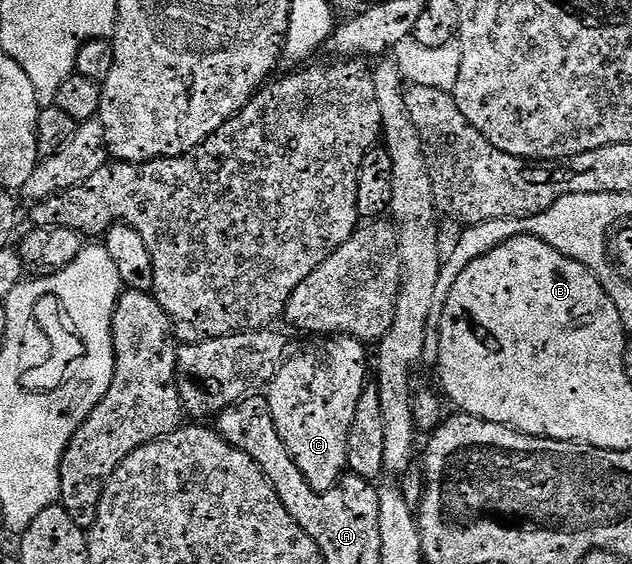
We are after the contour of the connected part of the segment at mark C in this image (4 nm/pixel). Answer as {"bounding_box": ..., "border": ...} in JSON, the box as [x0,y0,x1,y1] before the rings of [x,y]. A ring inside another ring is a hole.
{"bounding_box":[266,335,370,491],"border":[[[333,335],[325,338],[308,355],[285,358],[280,369],[266,388],[266,398],[272,410],[272,420],[288,444],[288,451],[298,469],[315,491],[329,491],[335,487],[348,471],[348,438],[350,425],[354,421],[354,409],[358,409],[358,397],[362,397],[365,383],[370,379],[370,359],[363,342],[353,335]]]}

